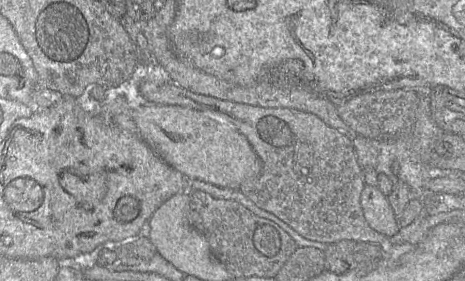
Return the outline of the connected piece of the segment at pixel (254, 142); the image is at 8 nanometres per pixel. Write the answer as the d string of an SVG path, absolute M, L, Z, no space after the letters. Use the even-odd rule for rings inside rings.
M143 80L139 85L139 91L142 97L152 104L184 106L200 111L211 109L229 119L235 129L248 139L262 164L260 174L244 181L239 190L258 207L282 219L304 238L326 244L356 241L386 247L390 243L388 237L373 230L364 217L361 194L366 184L363 167L359 164L353 145L353 136L338 131L309 112L291 108L266 108L222 100L189 91L174 81L157 84Z

